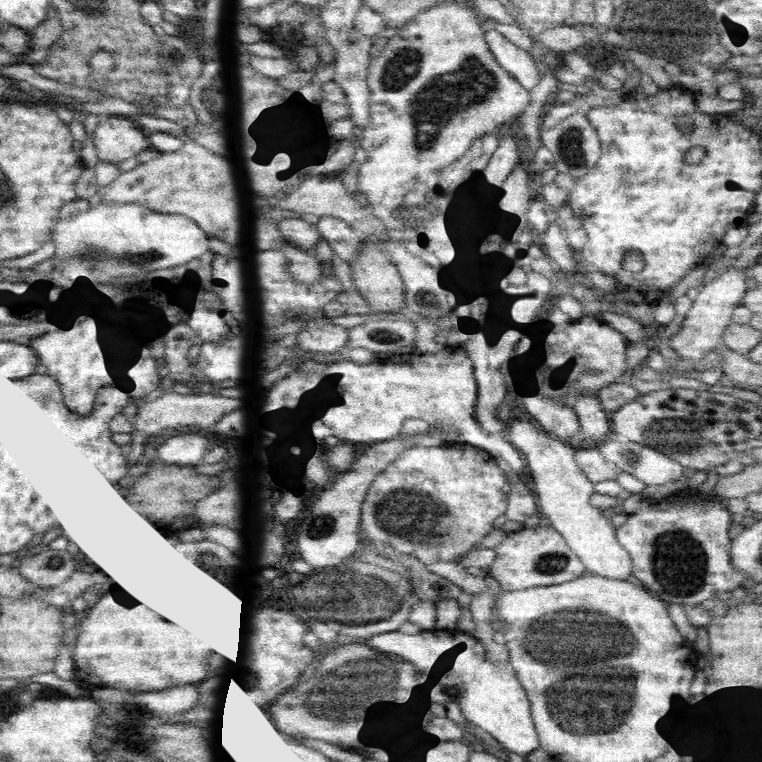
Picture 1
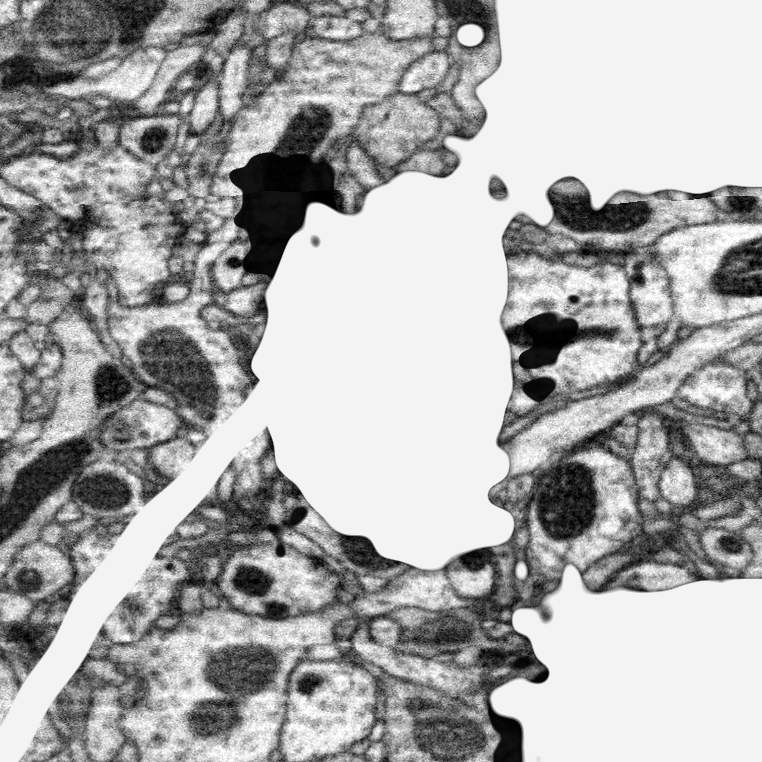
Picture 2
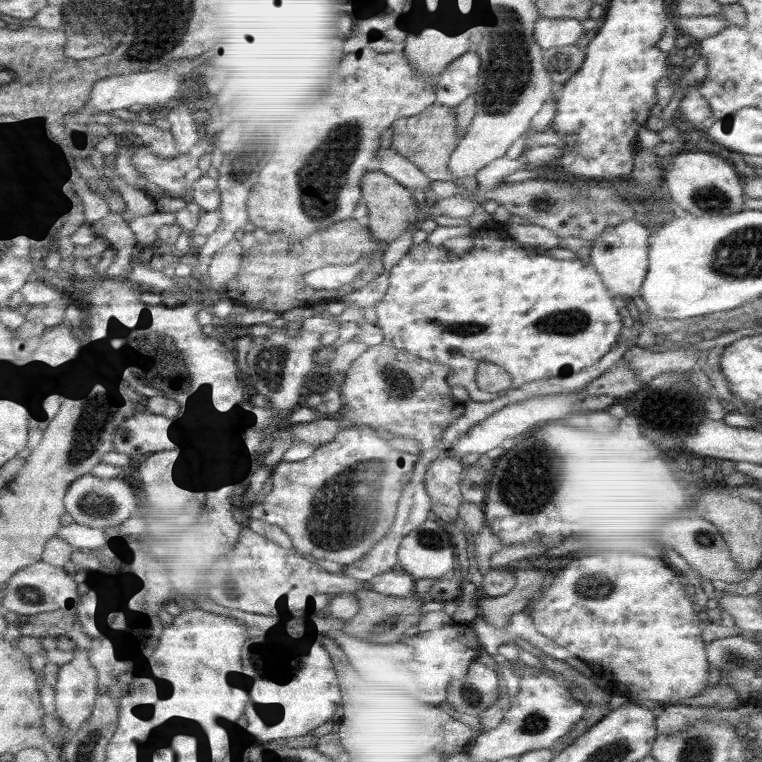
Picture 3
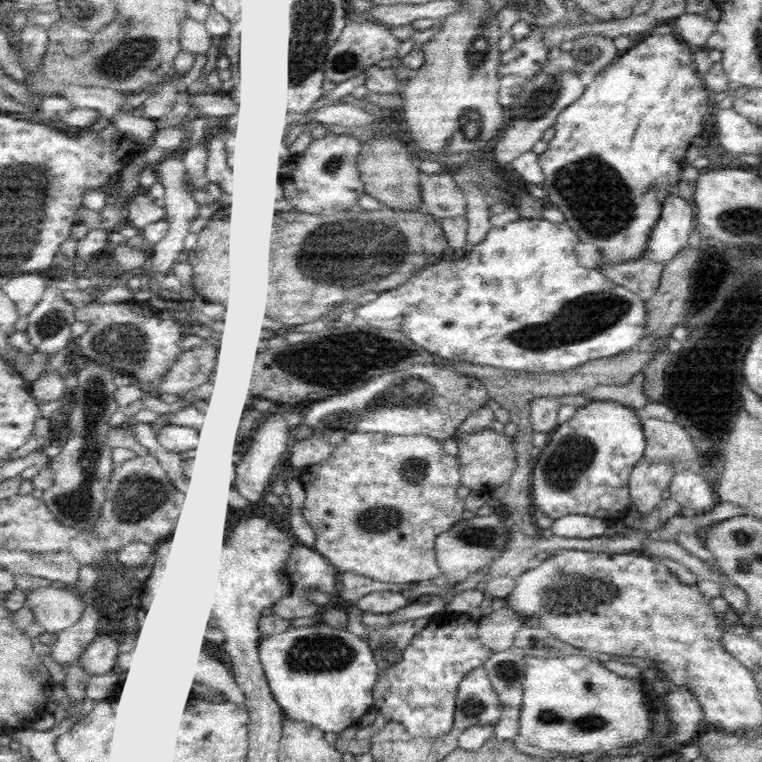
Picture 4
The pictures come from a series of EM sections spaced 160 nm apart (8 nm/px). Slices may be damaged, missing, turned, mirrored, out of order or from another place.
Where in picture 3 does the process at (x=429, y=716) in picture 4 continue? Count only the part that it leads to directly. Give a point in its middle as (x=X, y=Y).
(x=423, y=667)

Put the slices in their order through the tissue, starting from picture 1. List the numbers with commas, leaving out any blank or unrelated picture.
1, 2, 3, 4

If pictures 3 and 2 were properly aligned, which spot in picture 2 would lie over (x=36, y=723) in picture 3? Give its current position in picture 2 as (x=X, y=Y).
(x=68, y=732)

